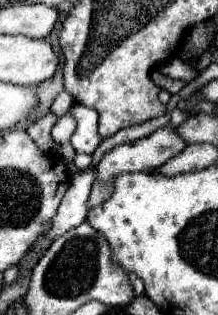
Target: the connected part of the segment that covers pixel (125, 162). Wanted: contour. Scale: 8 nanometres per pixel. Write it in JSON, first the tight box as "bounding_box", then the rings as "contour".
{"bounding_box":[87,126,185,208],"contour":[[[165,126],[161,130],[155,130],[147,138],[141,138],[141,140],[135,140],[135,142],[127,142],[127,144],[115,146],[97,164],[97,178],[93,182],[93,188],[91,188],[91,196],[87,200],[87,206],[89,208],[101,206],[113,194],[113,178],[115,176],[119,176],[119,174],[133,174],[133,172],[149,172],[151,168],[155,170],[161,164],[165,164],[169,158],[177,156],[183,148],[185,148],[185,140],[175,132],[175,128],[169,128],[169,126]]]}

